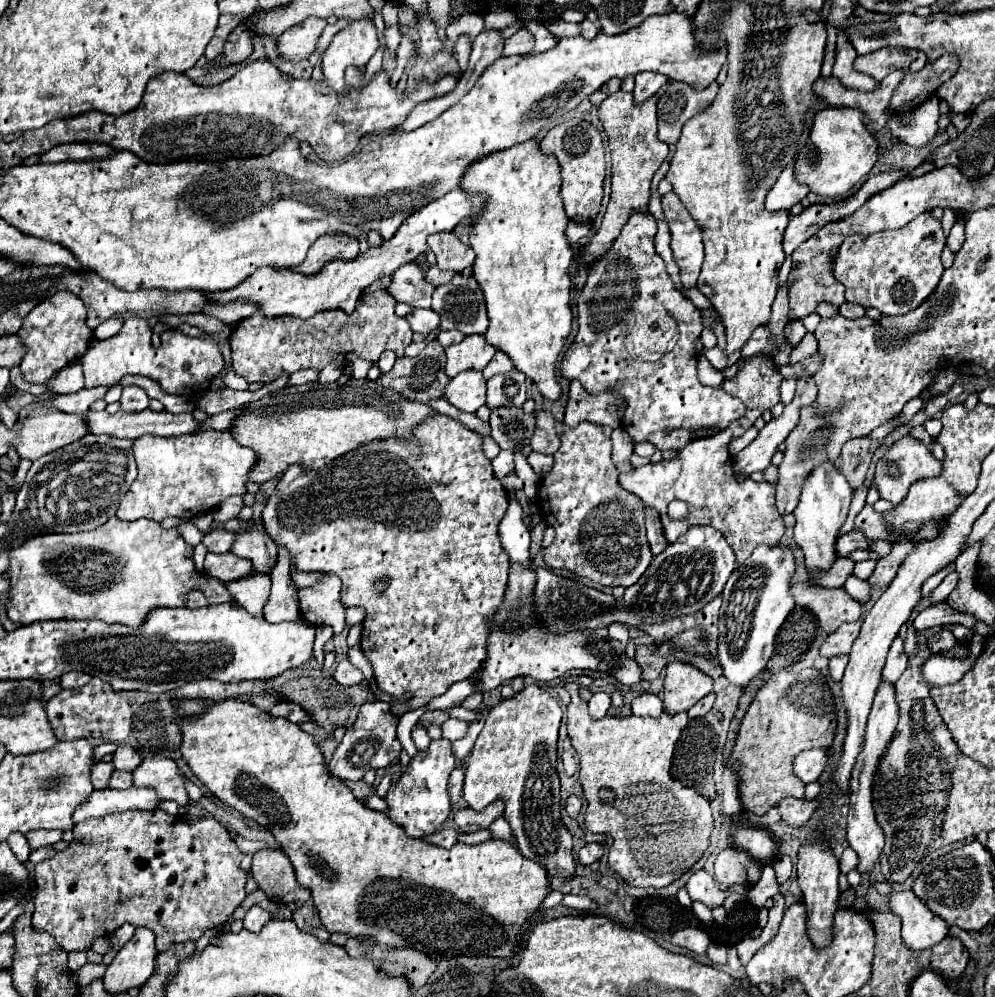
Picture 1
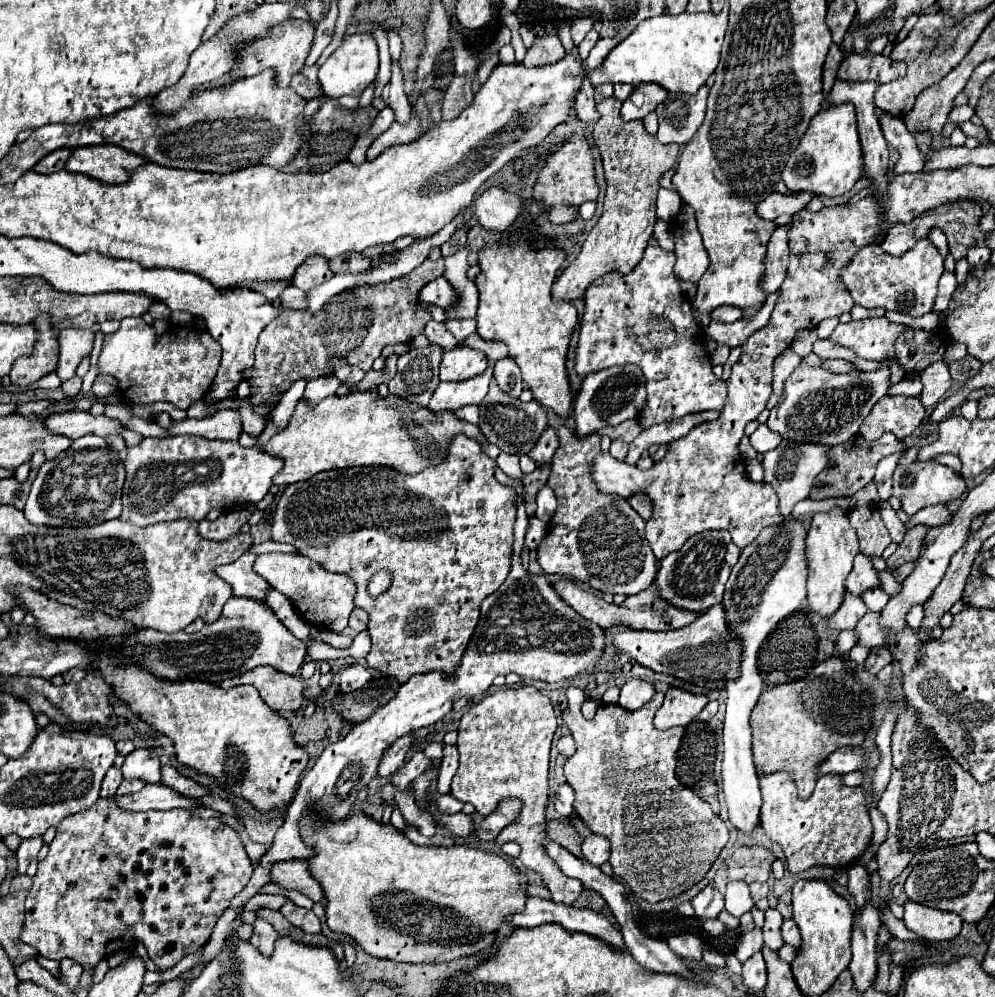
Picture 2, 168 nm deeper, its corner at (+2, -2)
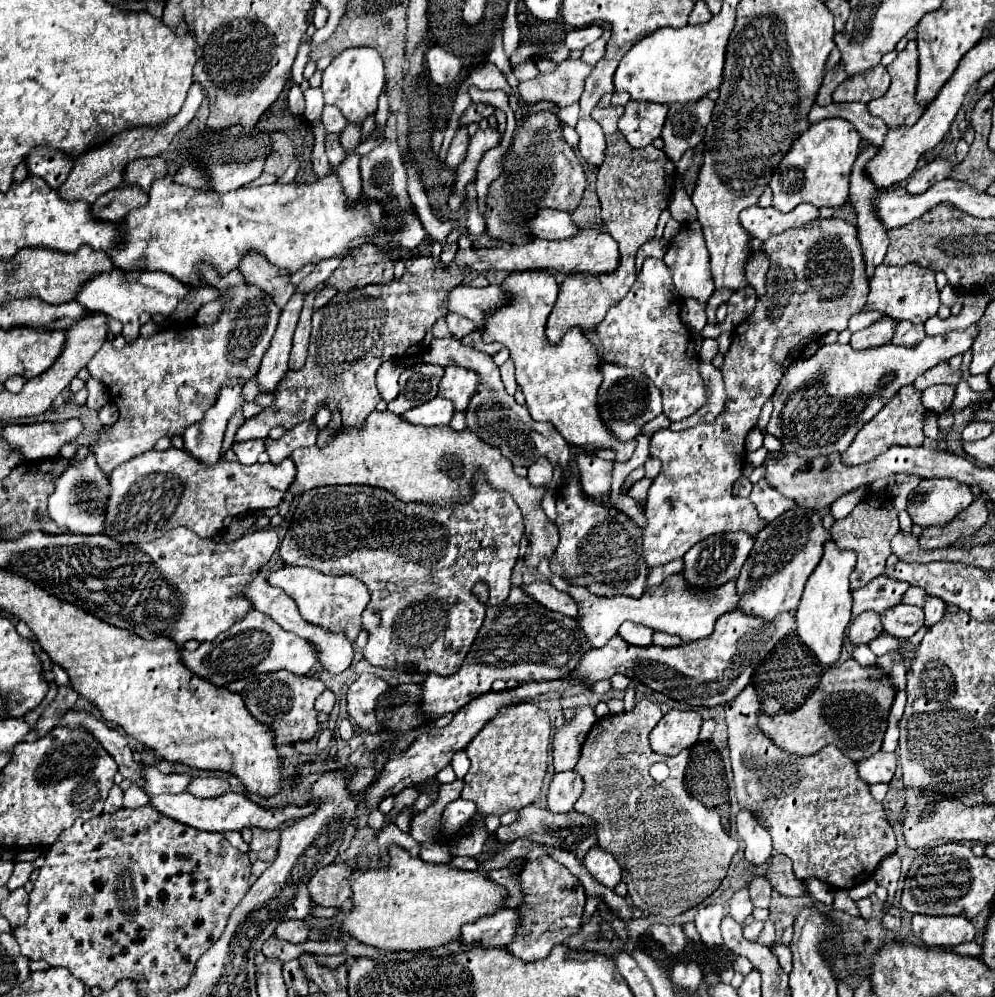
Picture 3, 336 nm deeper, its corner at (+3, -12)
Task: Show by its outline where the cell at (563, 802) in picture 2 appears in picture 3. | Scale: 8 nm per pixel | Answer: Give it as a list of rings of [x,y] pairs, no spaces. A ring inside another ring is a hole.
[[[575,770],[555,772],[547,790],[547,808],[553,812],[573,810],[581,792],[583,792],[583,778]]]

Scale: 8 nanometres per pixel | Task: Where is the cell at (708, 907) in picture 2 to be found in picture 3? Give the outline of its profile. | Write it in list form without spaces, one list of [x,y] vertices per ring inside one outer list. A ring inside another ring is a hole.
[[[719,904],[705,906],[705,908],[697,910],[695,926],[697,926],[697,932],[701,934],[705,944],[709,944],[709,946],[721,946],[723,944],[721,930],[719,930],[723,916],[725,916],[725,910]]]

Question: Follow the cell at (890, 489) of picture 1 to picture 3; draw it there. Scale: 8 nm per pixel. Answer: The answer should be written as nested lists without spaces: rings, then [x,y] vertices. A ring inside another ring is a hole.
[[[921,480],[911,492],[907,512],[923,528],[945,526],[975,500],[969,486],[953,480]]]

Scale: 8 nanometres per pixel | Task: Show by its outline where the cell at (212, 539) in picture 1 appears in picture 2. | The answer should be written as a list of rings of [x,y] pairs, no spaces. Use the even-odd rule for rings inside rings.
[[[269,540],[261,544],[252,544],[248,552],[252,552],[252,554],[263,554],[270,552],[297,553],[297,550],[291,544]]]

